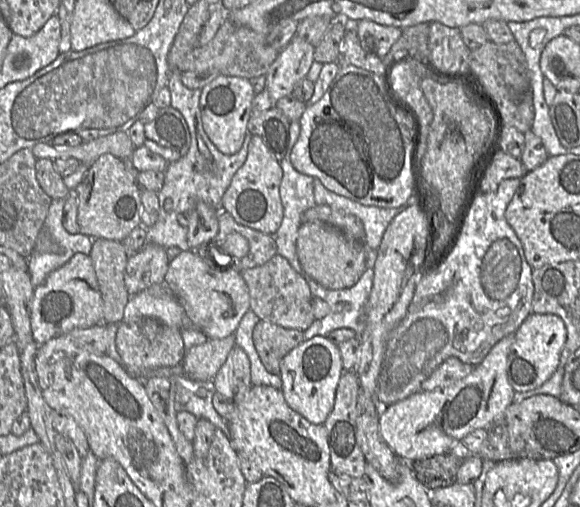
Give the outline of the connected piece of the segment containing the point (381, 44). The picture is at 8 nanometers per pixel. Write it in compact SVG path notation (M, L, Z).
M359 20L356 34L362 47L379 58L387 56L402 34L402 28L382 25L370 20Z

